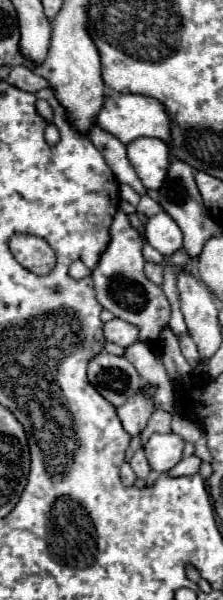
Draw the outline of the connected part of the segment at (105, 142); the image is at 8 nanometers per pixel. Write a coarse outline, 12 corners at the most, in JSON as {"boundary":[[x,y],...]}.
{"boundary":[[93,126],[89,140],[103,154],[119,184],[147,192],[129,166],[123,142]]}

